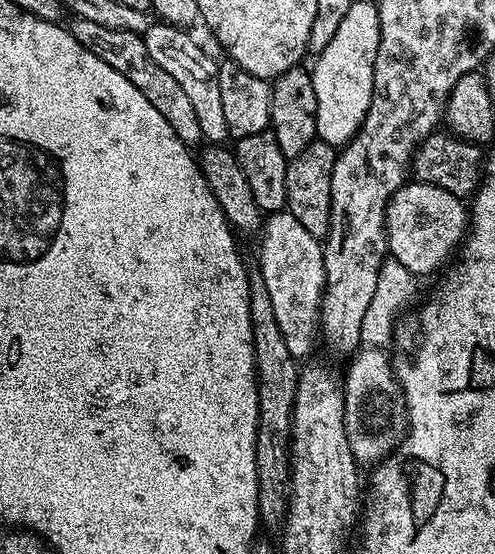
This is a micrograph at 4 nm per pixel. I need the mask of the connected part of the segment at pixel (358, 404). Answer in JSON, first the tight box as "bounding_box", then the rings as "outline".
{"bounding_box":[342,347,408,467],"outline":[[[364,347],[351,358],[348,374],[342,377],[344,426],[352,458],[357,466],[375,467],[391,457],[408,432],[408,404],[396,379],[396,370],[384,349]]]}

